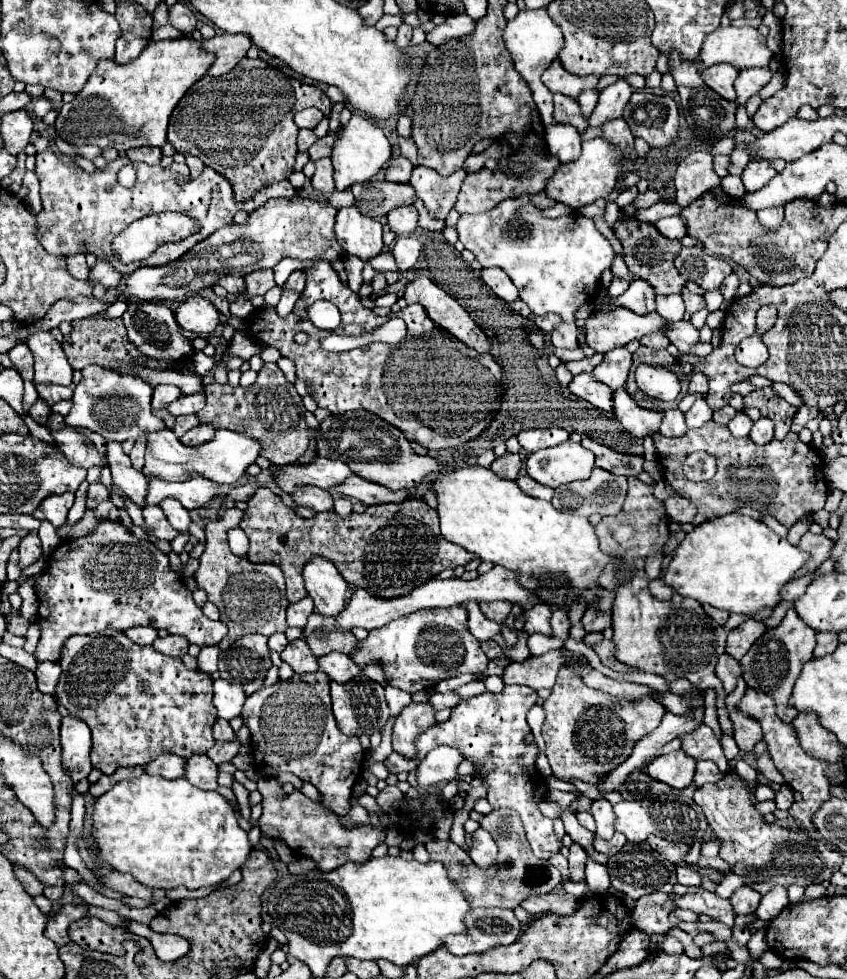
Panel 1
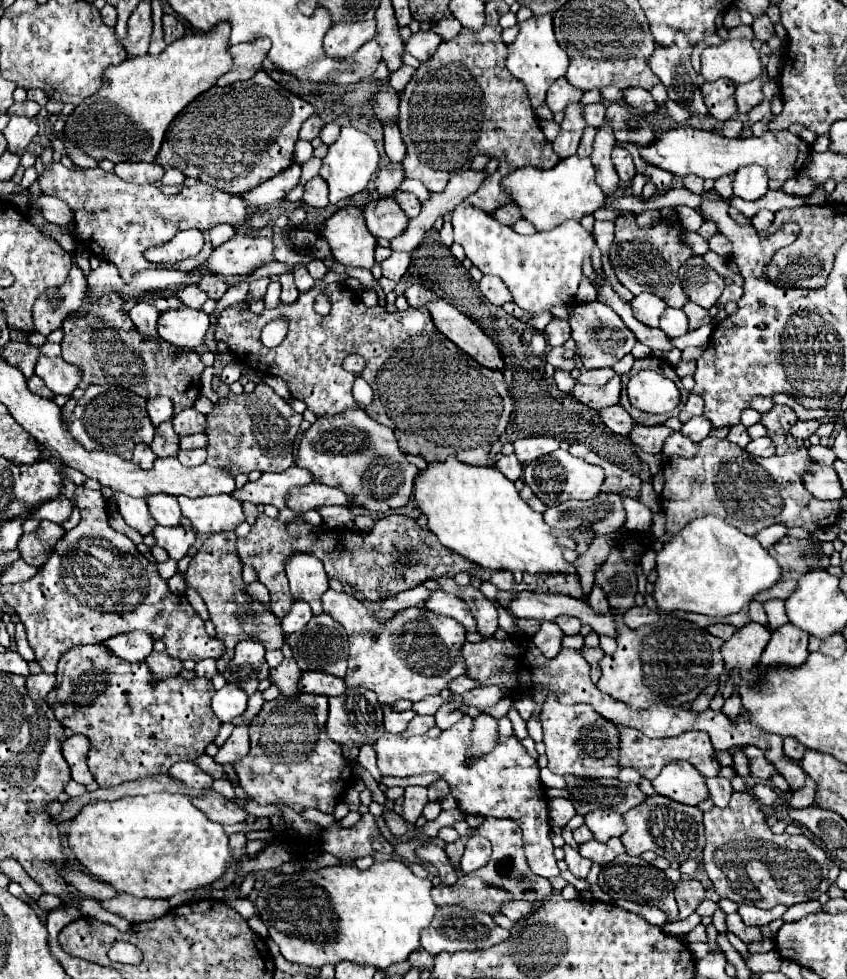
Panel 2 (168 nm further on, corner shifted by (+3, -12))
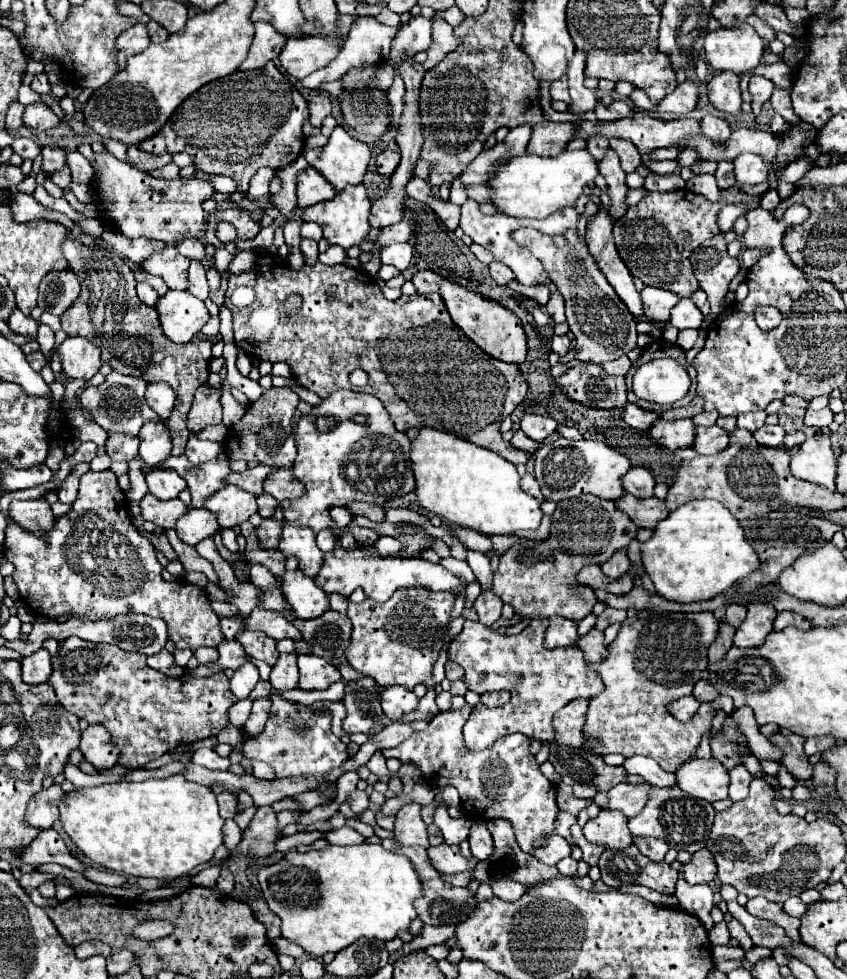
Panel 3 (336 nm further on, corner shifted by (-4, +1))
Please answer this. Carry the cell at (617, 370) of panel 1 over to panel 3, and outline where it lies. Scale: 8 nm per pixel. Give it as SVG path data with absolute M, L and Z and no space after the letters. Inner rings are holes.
M578 363L554 381L570 401L594 409L614 409L626 405L624 377L608 375L600 365Z

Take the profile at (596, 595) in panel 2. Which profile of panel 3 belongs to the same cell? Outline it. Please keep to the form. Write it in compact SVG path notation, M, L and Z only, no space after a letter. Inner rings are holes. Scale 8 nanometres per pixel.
M626 549L624 551L618 551L618 553L614 553L606 563L602 563L600 565L602 567L602 571L608 575L608 577L622 577L626 571L628 571L628 567L630 567L630 561L628 561L628 555L626 555Z

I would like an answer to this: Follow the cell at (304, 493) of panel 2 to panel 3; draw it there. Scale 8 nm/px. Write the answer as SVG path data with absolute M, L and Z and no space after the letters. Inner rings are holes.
M280 469L268 475L268 479L264 481L264 491L276 501L284 501L296 499L302 493L302 485L296 483L296 479L290 475L290 469Z

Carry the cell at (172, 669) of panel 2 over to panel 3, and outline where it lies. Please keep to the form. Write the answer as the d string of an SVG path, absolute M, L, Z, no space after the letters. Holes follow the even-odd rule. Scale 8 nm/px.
M162 649L158 655L148 657L148 661L146 661L146 663L148 663L150 667L154 667L156 671L160 671L160 673L168 675L168 677L182 677L182 675L184 675L184 669L182 669L182 667L178 667L178 665L174 663L172 653L168 653L166 649Z

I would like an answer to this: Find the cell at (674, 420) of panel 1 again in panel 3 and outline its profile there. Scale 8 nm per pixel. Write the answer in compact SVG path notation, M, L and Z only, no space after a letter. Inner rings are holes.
M696 427L694 451L700 455L716 455L728 447L728 431L720 427Z

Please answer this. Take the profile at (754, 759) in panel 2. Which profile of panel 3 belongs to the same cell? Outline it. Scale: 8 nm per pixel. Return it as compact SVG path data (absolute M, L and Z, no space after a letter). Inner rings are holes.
M774 735L770 737L774 739L774 743L778 743L778 747L782 747L784 751L784 759L780 765L788 767L792 775L796 775L796 779L800 781L810 781L812 775L814 775L814 769L812 765L808 763L808 757L804 755L804 741L800 735L790 735L790 737L784 737L784 735Z

